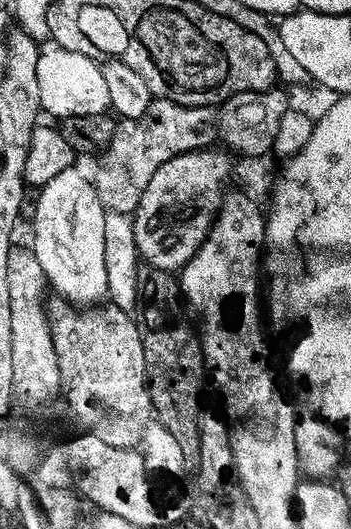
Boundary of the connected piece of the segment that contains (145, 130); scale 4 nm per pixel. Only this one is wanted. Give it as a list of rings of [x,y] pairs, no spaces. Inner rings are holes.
[[[157,97],[149,111],[140,118],[122,118],[106,149],[99,155],[99,162],[92,181],[100,202],[107,210],[131,215],[137,207],[142,194],[152,176],[162,164],[176,155],[182,155],[193,150],[207,149],[219,139],[220,114],[215,107],[191,107],[176,104],[169,98]]]

